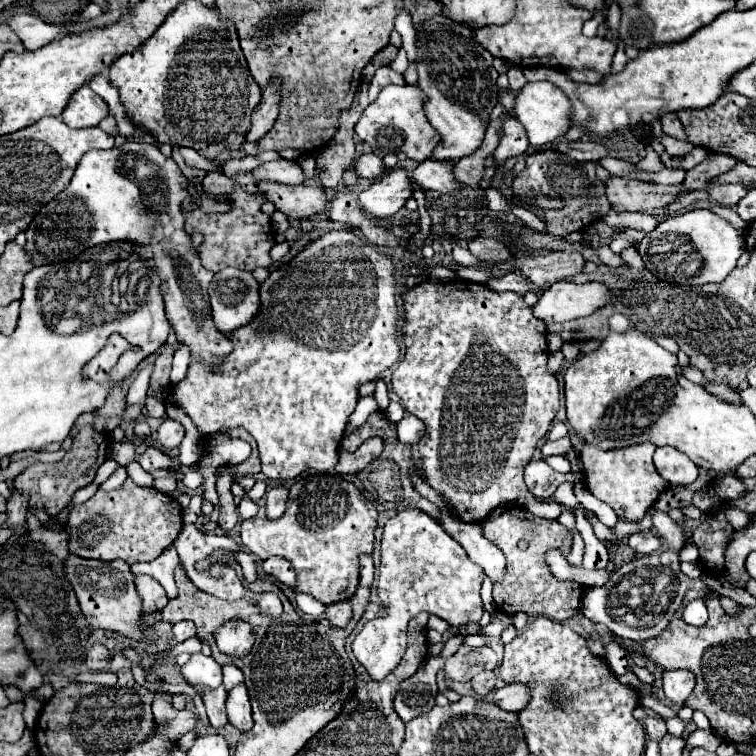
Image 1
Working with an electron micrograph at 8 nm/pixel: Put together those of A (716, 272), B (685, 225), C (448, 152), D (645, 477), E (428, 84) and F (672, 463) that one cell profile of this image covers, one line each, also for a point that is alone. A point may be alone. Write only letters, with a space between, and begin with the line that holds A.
A B
C E
D
F

